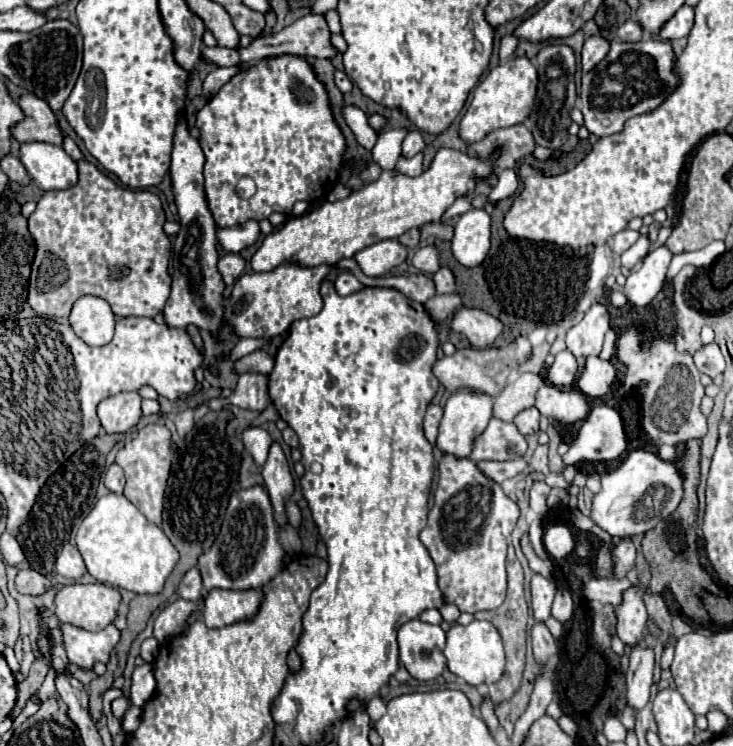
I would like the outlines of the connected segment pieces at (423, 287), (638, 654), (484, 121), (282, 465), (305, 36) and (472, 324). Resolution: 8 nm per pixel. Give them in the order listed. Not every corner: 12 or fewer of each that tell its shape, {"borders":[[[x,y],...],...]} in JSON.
{"borders":[[[353,258],[338,262],[366,286],[388,286],[424,304],[436,290],[426,274],[371,278]],[[630,652],[626,704],[642,710],[650,698],[654,652]],[[510,58],[474,90],[460,138],[524,122],[536,68]],[[278,442],[262,468],[274,516],[286,524],[284,500],[294,492],[292,474]],[[306,14],[248,48],[202,48],[216,66],[282,54],[332,58],[324,14]],[[460,308],[450,330],[476,348],[492,346],[502,322],[482,310]]]}

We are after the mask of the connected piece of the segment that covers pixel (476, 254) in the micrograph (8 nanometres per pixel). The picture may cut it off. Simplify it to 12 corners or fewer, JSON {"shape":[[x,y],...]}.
{"shape":[[468,210],[454,226],[454,258],[474,268],[490,250],[490,216]]}

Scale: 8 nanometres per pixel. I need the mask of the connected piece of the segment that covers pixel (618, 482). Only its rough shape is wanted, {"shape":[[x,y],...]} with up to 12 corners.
{"shape":[[648,450],[600,478],[590,518],[634,538],[682,496],[674,462]]}

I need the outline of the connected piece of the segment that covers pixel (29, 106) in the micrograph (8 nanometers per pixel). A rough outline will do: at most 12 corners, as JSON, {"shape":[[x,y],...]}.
{"shape":[[22,94],[18,142],[62,144],[56,116],[44,100]]}

